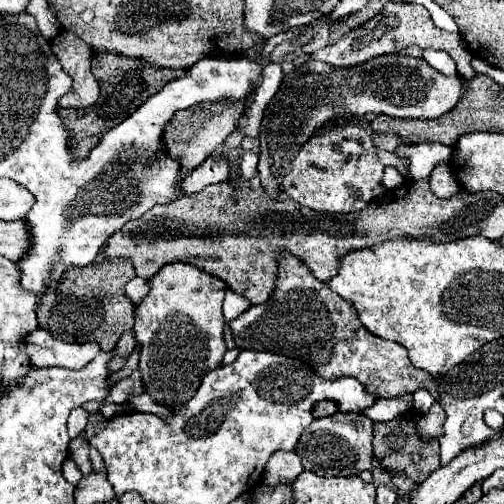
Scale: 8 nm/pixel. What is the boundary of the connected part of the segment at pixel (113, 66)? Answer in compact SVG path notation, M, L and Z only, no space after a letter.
M106 51L94 53L92 73L98 79L100 89L102 89L98 101L88 109L60 109L58 111L64 127L68 127L68 135L70 135L68 147L72 151L72 155L76 155L76 159L86 159L108 129L122 123L148 97L156 95L168 83L168 69L152 67L152 65L144 63L142 59L130 59L130 57L122 57L118 53L106 53Z

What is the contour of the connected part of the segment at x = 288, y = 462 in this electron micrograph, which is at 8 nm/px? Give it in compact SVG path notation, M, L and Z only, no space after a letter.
M276 451L266 465L264 483L266 485L292 485L302 471L304 469L296 453Z

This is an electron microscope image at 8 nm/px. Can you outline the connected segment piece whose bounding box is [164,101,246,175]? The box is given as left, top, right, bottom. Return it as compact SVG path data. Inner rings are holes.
M221 101L218 103L201 103L189 109L181 110L180 113L174 115L174 119L168 123L168 127L164 131L164 143L166 143L168 155L180 159L182 175L192 171L200 163L204 163L208 155L216 153L222 147L224 137L236 129L244 111L246 111L246 103L230 103L227 101L224 103Z

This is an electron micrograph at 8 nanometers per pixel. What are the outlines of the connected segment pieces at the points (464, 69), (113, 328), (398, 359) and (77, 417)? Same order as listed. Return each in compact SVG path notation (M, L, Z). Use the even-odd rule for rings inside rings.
M390 1L382 13L378 13L374 19L370 19L368 23L356 27L356 29L350 29L348 33L344 33L336 43L332 43L330 47L324 47L320 51L314 51L312 53L312 59L318 59L318 61L326 61L334 67L348 67L348 65L358 65L358 63L364 63L376 55L384 55L384 53L402 53L406 47L412 47L412 45L418 45L420 49L436 49L436 51L446 51L458 65L458 73L462 77L472 77L476 75L476 71L470 67L470 51L464 49L462 45L462 37L456 35L456 33L446 33L442 29L438 29L432 19L430 19L430 13L420 7L420 5L412 5L412 3L396 3L396 1Z
M104 259L102 263L92 263L88 267L68 267L68 271L60 277L60 283L52 283L52 287L48 287L48 291L40 297L36 309L40 327L62 341L96 341L104 351L114 349L120 335L134 325L134 305L124 291L124 285L134 277L136 273L130 259ZM56 313L64 319L50 325Z
M290 253L282 255L278 285L272 297L262 305L252 305L240 317L232 319L228 327L232 329L238 349L272 351L300 359L322 379L354 377L374 397L390 399L424 387L438 399L436 379L430 373L416 369L400 343L368 333L352 305L330 291L326 283L318 281L308 267L304 267L304 263Z
M82 407L74 409L68 417L68 435L70 435L70 439L76 439L78 433L84 431L86 423L88 423L88 411L84 411Z

